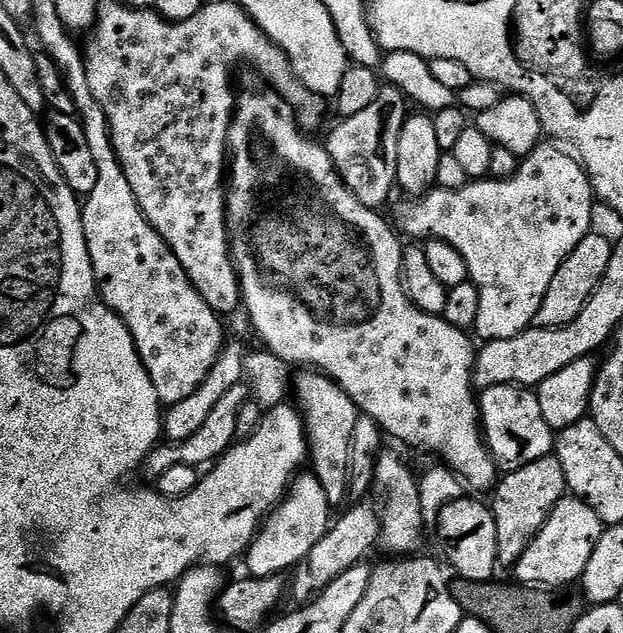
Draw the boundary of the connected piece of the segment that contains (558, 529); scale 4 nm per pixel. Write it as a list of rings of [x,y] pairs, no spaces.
[[[565,497],[556,505],[546,524],[527,551],[520,557],[516,573],[517,582],[522,585],[541,585],[549,589],[565,588],[565,583],[577,584],[592,561],[592,553],[600,541],[604,525],[600,517],[582,499]]]

